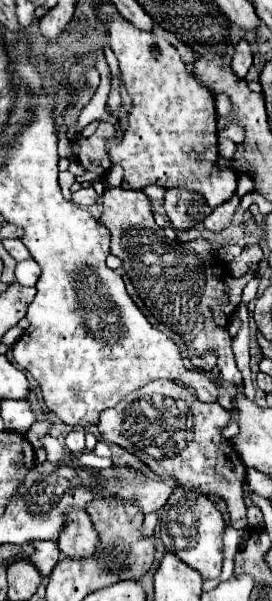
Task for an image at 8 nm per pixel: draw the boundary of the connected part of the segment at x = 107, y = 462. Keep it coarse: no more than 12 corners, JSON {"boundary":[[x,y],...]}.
{"boundary":[[93,452],[84,453],[85,467],[105,469],[113,465],[111,458]]}

